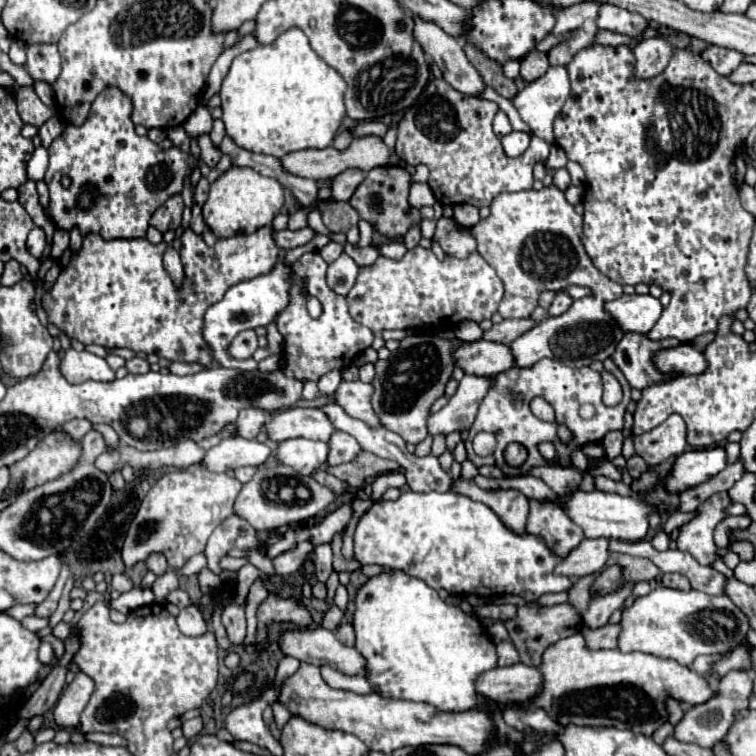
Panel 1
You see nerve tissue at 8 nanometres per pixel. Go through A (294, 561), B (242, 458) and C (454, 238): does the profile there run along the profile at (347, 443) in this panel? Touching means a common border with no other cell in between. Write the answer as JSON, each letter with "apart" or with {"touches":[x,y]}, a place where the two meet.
{"A":"apart","B":"apart","C":"apart"}

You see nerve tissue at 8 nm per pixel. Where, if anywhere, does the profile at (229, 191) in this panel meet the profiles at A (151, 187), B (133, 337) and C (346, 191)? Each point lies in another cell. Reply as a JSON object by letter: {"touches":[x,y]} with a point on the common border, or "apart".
{"A":"apart","B":{"touches":[244,232]},"C":"apart"}

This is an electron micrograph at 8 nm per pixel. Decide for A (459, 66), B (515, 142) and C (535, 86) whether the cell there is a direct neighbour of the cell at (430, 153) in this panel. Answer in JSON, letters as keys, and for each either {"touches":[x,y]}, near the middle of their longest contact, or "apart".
{"A":{"touches":[458,90]},"B":{"touches":[514,156]},"C":{"touches":[542,139]}}

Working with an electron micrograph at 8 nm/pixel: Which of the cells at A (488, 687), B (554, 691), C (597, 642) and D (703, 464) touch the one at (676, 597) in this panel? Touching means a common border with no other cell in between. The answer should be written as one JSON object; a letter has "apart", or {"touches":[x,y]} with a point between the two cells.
{"A":"apart","B":{"touches":[655,655]},"C":{"touches":[618,635]},"D":"apart"}

